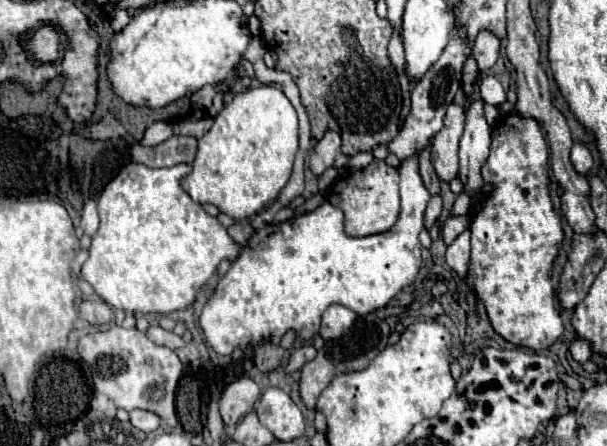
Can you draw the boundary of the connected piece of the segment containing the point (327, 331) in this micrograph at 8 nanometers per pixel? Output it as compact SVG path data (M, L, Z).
M329 306L327 312L323 314L323 322L321 322L321 336L325 340L335 340L335 338L341 338L355 322L357 314L345 306Z

